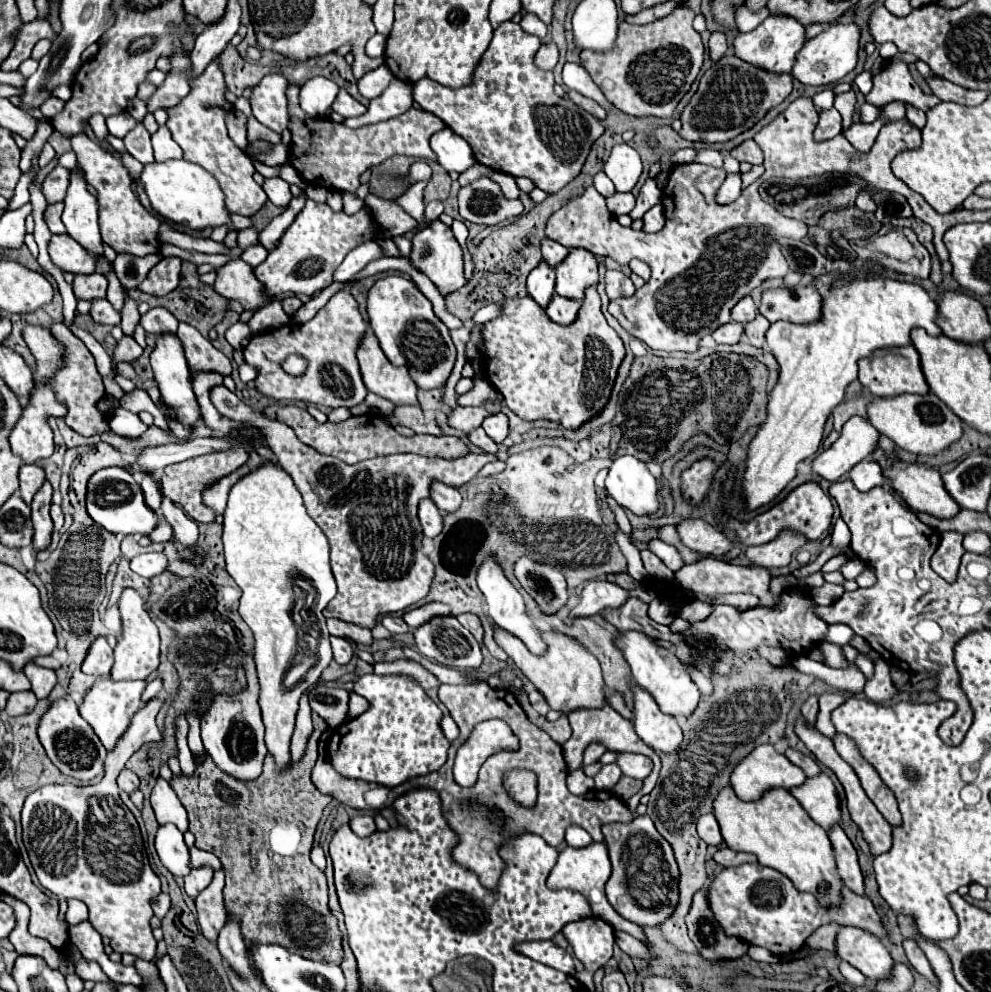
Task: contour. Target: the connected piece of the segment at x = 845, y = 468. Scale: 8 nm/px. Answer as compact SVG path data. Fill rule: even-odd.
M852 416L844 424L840 438L814 460L812 472L816 472L820 478L836 482L858 462L874 454L880 436L882 434L868 422L868 418Z

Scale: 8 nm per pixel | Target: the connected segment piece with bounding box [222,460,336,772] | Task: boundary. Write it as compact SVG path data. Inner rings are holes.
M262 462L256 470L242 476L230 490L228 496L228 508L224 512L224 554L226 554L226 570L234 578L234 582L242 590L238 614L242 620L250 626L256 638L256 650L254 650L254 662L258 670L260 680L260 708L262 718L266 726L266 748L274 758L276 770L282 772L282 768L288 768L290 764L290 736L294 734L294 714L298 712L298 700L308 690L308 686L316 684L322 670L332 662L332 650L330 650L330 634L326 630L326 618L322 616L322 610L326 604L336 596L336 582L330 570L330 544L320 530L320 526L308 516L306 506L302 502L302 494L298 486L294 486L294 480L286 470L282 470L276 462ZM302 576L308 578L316 590L316 598L312 602L312 608L306 616L306 620L294 616L294 590L292 590L292 578ZM294 662L304 664L304 676L292 686L284 686L284 678L288 676Z

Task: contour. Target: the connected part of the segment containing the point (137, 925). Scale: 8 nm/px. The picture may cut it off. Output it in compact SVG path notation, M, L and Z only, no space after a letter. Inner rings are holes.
M152 698L134 714L130 728L106 756L106 774L100 784L82 788L74 784L50 784L32 792L22 808L22 840L40 884L58 898L82 900L90 910L92 926L110 938L112 950L134 954L142 960L152 960L156 954L156 940L150 928L150 918L154 916L150 902L162 892L162 884L150 868L136 818L130 810L126 816L110 800L120 800L116 778L126 760L144 742L162 742L162 734L154 722L162 706L162 698Z

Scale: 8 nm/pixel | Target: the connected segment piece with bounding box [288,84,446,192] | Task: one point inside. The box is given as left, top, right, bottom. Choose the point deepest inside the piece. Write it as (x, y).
(325, 153)

